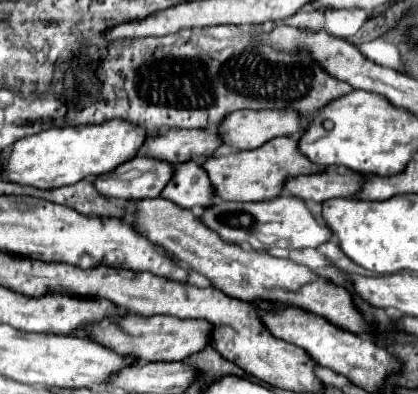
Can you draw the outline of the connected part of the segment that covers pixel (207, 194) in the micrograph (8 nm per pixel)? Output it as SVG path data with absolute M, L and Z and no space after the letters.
M187 161L175 167L175 175L161 195L185 209L207 209L213 205L215 191L207 177L207 171L199 163Z

